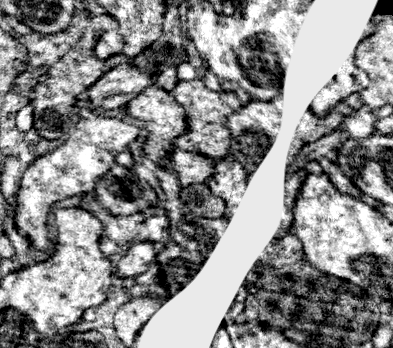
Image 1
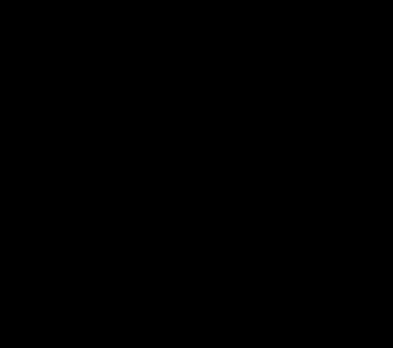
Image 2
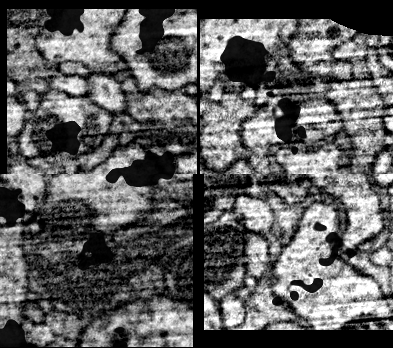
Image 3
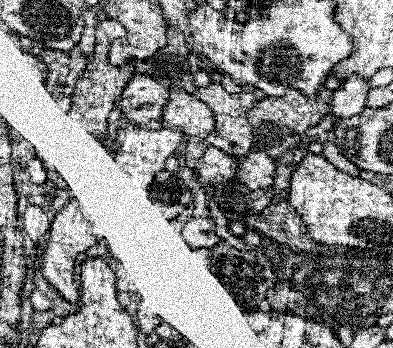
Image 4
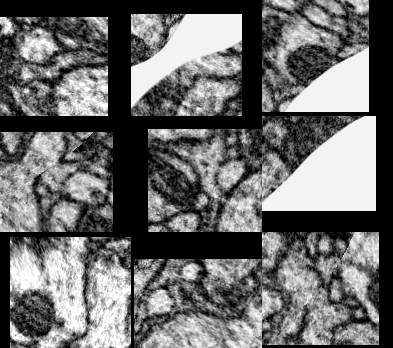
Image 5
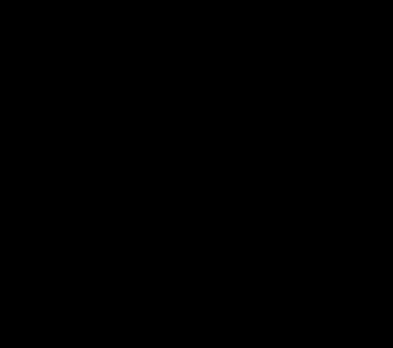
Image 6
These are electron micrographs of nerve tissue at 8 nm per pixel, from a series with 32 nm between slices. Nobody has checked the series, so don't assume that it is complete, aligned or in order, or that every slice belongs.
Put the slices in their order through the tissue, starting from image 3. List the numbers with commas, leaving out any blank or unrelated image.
3, 5, 4, 1

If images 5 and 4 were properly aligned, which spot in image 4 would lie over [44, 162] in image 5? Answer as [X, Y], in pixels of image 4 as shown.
[102, 298]

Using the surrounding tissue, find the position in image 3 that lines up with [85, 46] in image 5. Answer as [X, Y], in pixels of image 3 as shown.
[163, 142]

